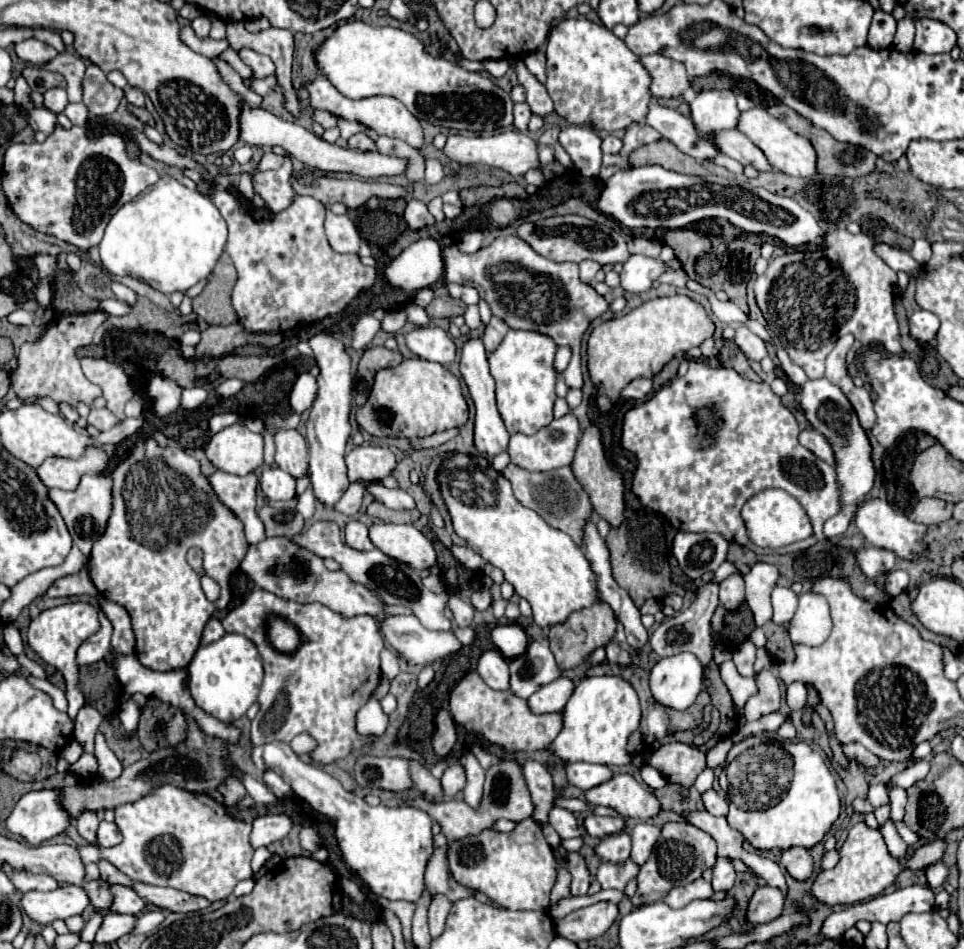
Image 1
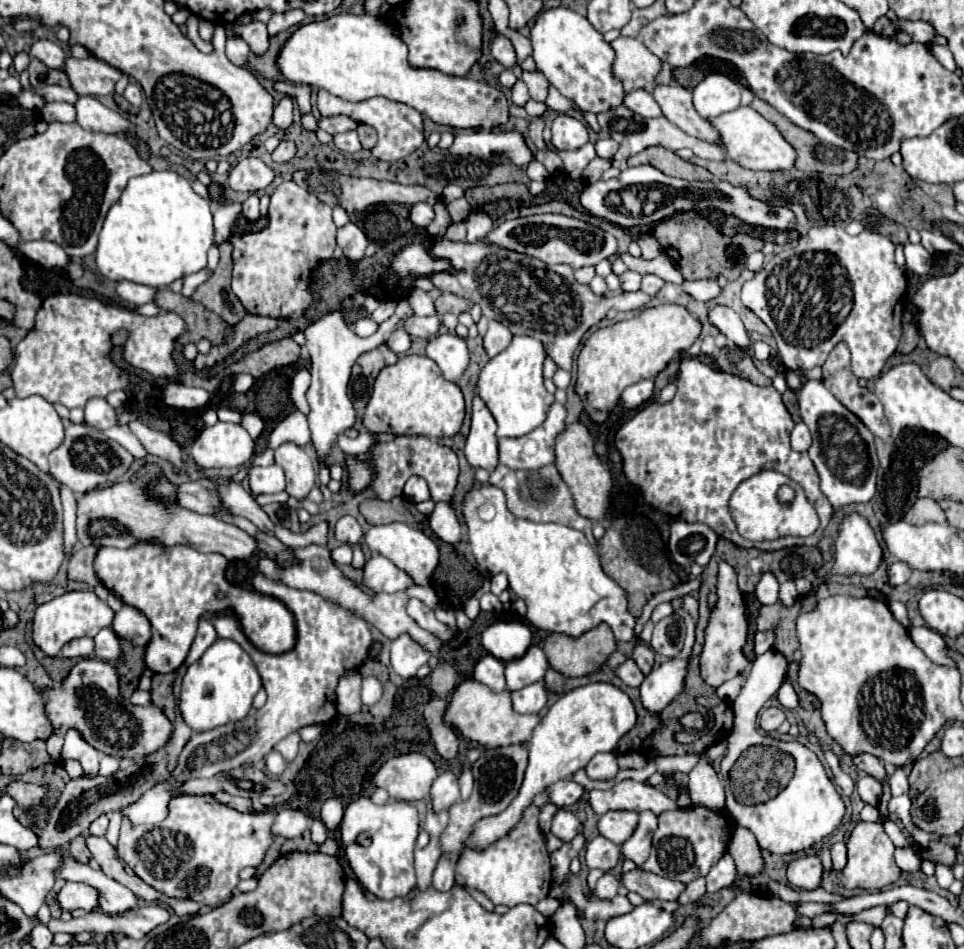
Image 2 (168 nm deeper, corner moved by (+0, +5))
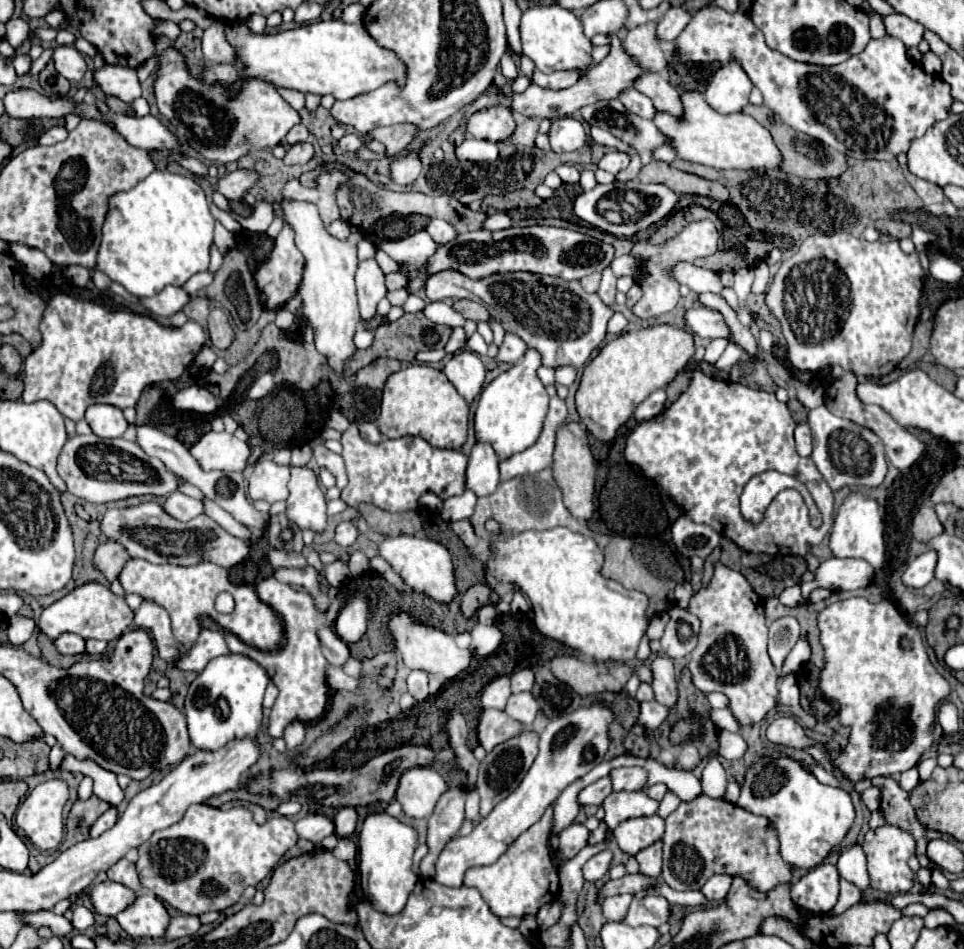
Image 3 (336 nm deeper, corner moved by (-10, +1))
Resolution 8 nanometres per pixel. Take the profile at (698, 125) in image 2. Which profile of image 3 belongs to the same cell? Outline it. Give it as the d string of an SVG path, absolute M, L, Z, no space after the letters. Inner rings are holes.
M645 73L641 75L633 87L647 95L657 111L669 113L673 117L683 117L683 103L681 103L681 93L669 83L667 73Z

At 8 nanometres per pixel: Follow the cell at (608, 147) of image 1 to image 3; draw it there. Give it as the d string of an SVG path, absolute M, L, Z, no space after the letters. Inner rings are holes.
M623 151L605 153L603 159L599 161L599 169L605 169L605 171L609 171L613 175L617 175L619 171L623 171L627 165L629 165L629 155L623 153Z

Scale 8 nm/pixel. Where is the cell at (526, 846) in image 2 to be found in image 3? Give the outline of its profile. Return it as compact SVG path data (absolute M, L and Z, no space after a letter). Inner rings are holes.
M549 807L543 817L529 827L517 841L493 863L487 867L471 867L465 873L465 885L479 889L493 915L497 917L523 917L527 913L537 913L543 905L553 903L557 899L551 889L551 869L553 869L553 851L549 847L551 835L551 815L553 807Z

